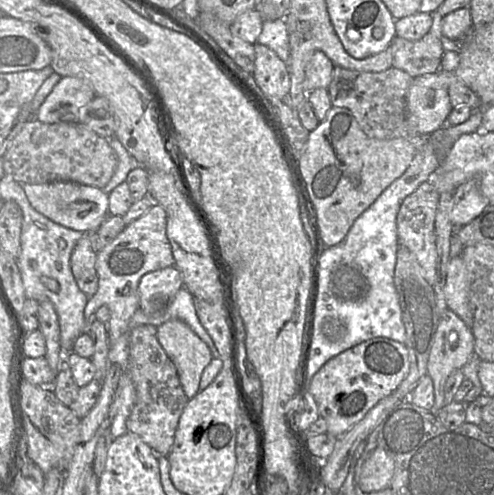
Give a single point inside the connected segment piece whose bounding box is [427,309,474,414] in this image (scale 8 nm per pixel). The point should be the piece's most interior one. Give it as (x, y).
(453, 345)

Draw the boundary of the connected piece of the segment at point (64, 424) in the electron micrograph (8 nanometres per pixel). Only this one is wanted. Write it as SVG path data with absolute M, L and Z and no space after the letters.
M21 373L17 382L23 436L27 439L28 456L46 474L53 468L65 472L71 462L80 433L80 421L74 412L63 405L53 391L31 384Z

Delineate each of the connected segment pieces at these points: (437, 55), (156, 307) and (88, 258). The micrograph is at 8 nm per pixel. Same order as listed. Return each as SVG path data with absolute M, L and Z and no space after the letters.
M430 31L420 40L394 37L390 44L392 67L403 70L412 78L439 71L444 53L441 40Z
M175 266L148 272L139 281L139 308L147 316L160 316L182 287L182 276Z
M84 233L72 251L70 265L79 289L88 297L92 297L98 288L96 256L91 244L91 233Z

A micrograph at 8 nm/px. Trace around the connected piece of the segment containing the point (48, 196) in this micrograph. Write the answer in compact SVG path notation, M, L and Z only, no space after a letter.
M53 181L43 184L20 183L32 207L53 222L80 231L94 232L108 213L108 194L98 187L72 181Z

